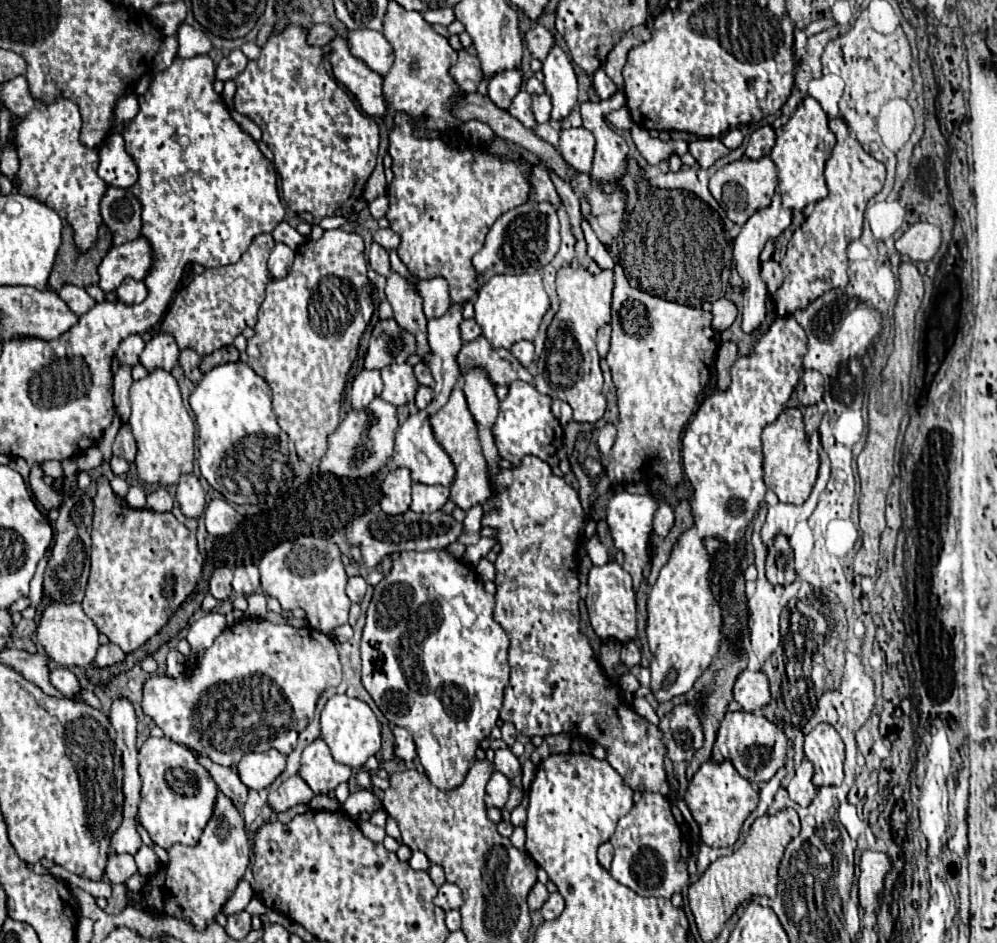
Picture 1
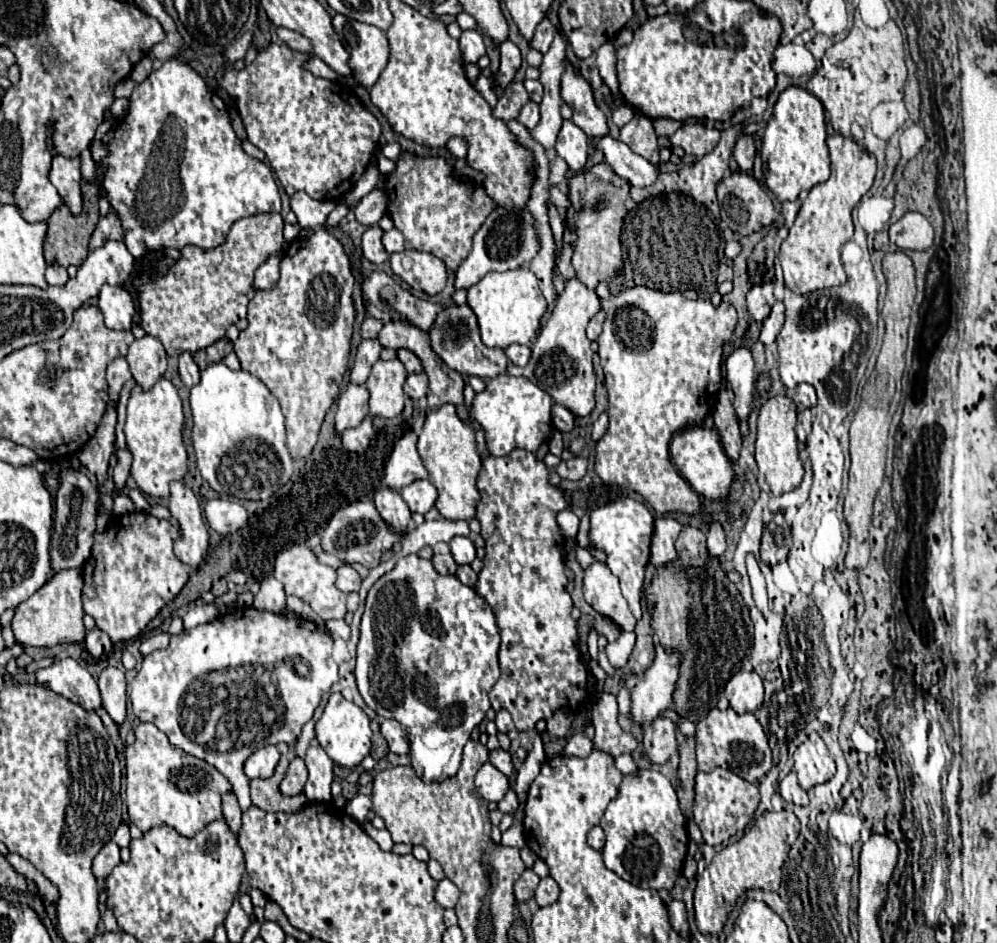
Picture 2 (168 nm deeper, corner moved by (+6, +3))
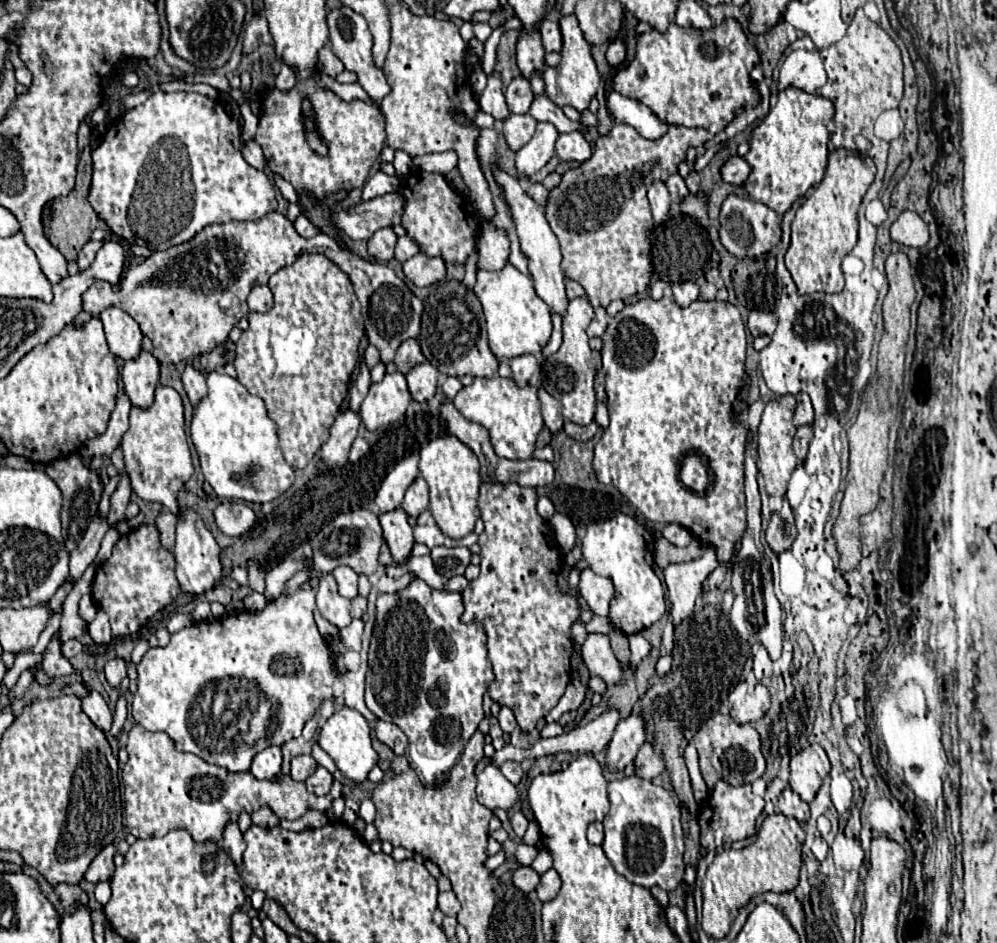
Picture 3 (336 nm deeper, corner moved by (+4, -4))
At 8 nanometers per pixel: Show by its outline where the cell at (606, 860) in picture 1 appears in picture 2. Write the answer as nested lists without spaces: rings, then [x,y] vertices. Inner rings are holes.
[[[593,827],[593,829],[589,831],[589,845],[591,845],[593,849],[597,849],[597,851],[603,849],[603,845],[605,845],[605,835],[603,835],[603,829],[601,829],[601,827]]]

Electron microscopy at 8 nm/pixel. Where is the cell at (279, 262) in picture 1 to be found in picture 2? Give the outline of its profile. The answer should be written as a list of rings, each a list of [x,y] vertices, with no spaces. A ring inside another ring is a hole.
[[[273,253],[267,257],[263,265],[259,265],[259,269],[255,271],[255,283],[253,283],[255,289],[271,289],[273,285],[277,285],[281,257],[283,253]]]

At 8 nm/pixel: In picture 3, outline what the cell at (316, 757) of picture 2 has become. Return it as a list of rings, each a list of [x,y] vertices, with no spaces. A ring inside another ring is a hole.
[[[317,768],[315,770],[315,774],[311,774],[307,780],[305,780],[305,784],[307,784],[307,790],[309,792],[313,792],[313,794],[317,794],[317,796],[325,796],[329,790],[331,790],[331,784],[333,784],[333,776],[331,776],[331,772],[327,772],[325,768]]]

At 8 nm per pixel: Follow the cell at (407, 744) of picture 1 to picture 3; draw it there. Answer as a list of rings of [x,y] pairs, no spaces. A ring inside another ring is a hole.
[[[375,720],[375,734],[377,738],[387,744],[395,754],[405,754],[407,748],[407,736],[391,722],[383,722],[383,720]]]

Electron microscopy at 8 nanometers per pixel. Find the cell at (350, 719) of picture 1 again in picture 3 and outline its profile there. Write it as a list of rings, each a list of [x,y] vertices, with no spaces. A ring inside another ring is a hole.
[[[339,708],[321,728],[319,746],[333,758],[337,768],[343,772],[345,778],[361,784],[367,780],[369,770],[377,764],[377,752],[371,746],[371,728],[367,720],[353,708]]]

